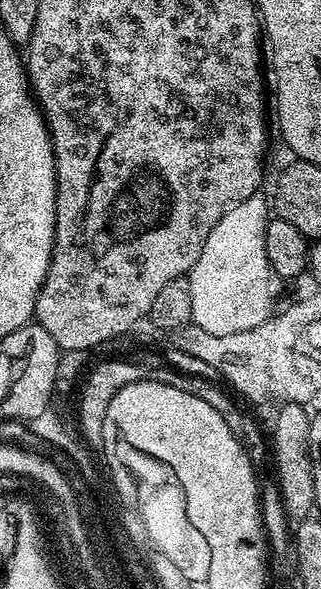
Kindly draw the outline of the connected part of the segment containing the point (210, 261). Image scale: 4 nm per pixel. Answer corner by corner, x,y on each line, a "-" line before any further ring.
257,194
230,208
212,228
188,277
192,288
193,325
214,336
250,331
269,319
284,286
265,251
264,232
270,206

